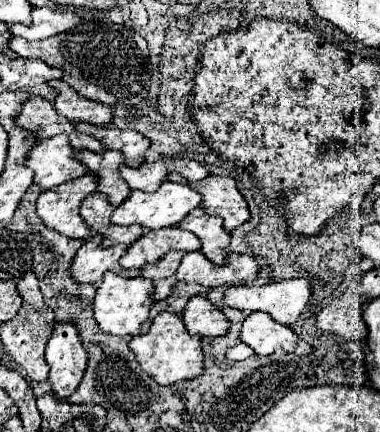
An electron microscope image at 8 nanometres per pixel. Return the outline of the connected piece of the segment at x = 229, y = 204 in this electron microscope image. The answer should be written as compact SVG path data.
M209 175L203 181L191 183L195 191L201 191L203 195L203 209L211 215L219 215L225 221L225 227L229 231L237 229L245 221L251 219L249 205L245 197L239 193L233 177L215 177Z

